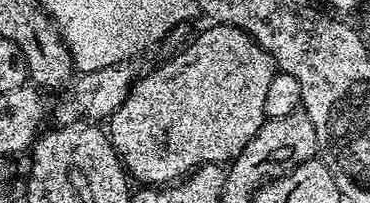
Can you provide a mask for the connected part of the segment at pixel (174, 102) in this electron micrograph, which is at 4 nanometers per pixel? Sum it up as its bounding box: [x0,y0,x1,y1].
[109,23,277,185]

